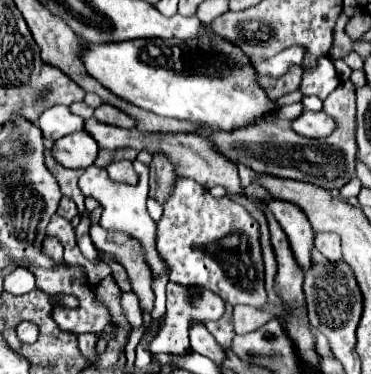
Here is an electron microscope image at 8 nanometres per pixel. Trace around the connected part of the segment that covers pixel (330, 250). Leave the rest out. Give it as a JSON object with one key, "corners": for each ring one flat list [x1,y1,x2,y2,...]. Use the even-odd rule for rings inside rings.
{"corners":[[314,233,314,247,330,261,340,261,340,237,336,233]]}

